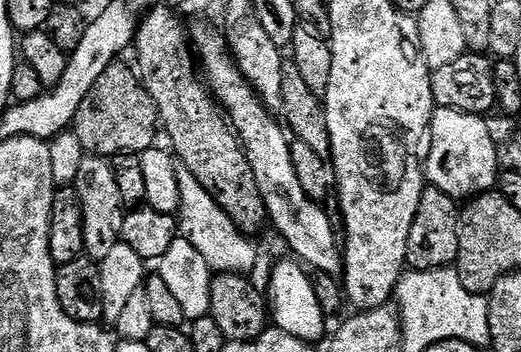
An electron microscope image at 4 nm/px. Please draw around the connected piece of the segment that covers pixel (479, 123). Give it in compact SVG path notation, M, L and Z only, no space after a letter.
M436 107L434 109L433 116L429 121L431 146L428 154L425 154L423 164L426 181L430 185L445 185L450 182L451 178L455 182L463 180L471 182L477 176L480 162L487 166L490 162L498 161L497 143L495 144L486 122L484 117L459 112L455 108Z

